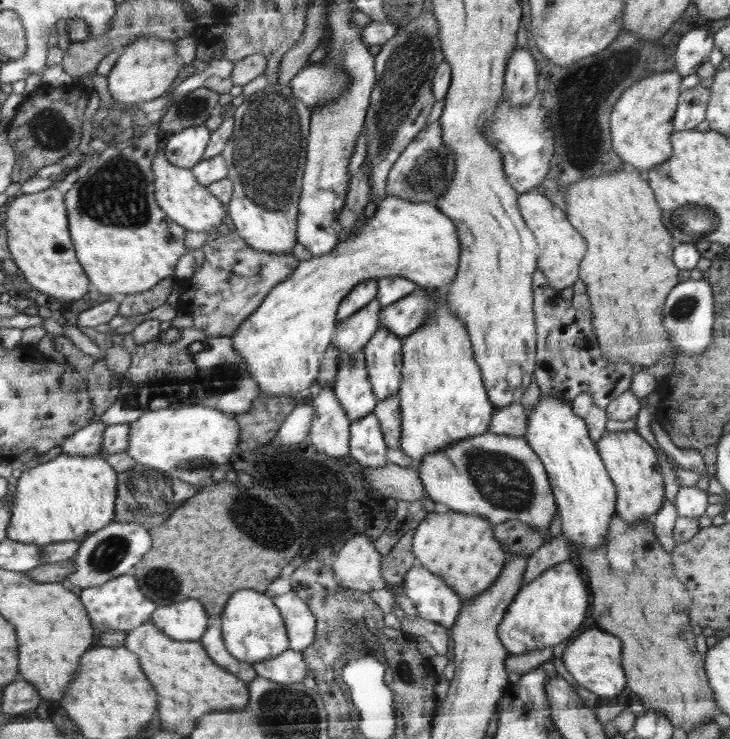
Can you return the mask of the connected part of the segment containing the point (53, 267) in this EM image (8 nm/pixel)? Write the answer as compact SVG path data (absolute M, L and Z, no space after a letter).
M48 187L46 190L34 194L16 196L9 202L8 218L5 225L8 229L8 247L16 266L24 274L28 283L36 290L56 298L62 302L79 301L88 292L88 276L84 274L82 266L76 260L76 253L71 242L69 232L68 212L64 204L64 195L56 188Z

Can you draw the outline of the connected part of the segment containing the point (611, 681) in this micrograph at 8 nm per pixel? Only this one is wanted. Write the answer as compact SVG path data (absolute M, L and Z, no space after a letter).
M594 627L582 632L578 638L572 639L567 644L563 651L563 663L578 685L594 692L600 698L616 696L624 690L624 684L626 684L626 676L620 664L620 656L622 656L620 650L622 650L620 640L616 636L606 634L600 628Z

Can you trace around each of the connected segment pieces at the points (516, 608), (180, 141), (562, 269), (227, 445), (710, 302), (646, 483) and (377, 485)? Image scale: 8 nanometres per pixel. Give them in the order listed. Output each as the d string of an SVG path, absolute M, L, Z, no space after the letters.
M569 559L550 567L519 591L499 625L498 635L503 646L519 655L534 650L553 648L566 640L586 618L588 588Z
M205 125L192 126L172 135L165 142L165 155L171 164L191 170L195 165L204 160L203 155L211 142L211 131Z
M536 189L522 193L519 205L524 218L528 218L527 226L532 226L532 230L536 230L535 238L540 238L540 272L548 277L548 282L551 282L552 287L561 290L560 294L564 294L564 298L571 301L574 293L572 285L579 280L578 268L586 254L587 242L571 226L566 212L560 210L560 207L556 206L551 199L538 194Z
M173 405L164 409L148 411L138 421L130 423L130 436L128 436L128 448L126 453L137 463L158 469L160 472L172 478L176 483L184 481L197 486L218 466L226 464L236 450L236 444L240 444L242 428L235 418L235 413L224 411L207 406Z
M692 278L680 282L671 290L664 309L665 327L670 332L677 355L694 356L702 354L712 342L714 322L714 299L711 286L707 280Z
M636 430L606 431L596 445L618 491L617 512L620 518L632 525L644 519L652 520L660 508L663 508L666 498L666 482L658 466L654 447Z
M389 462L378 468L362 467L362 476L376 492L388 498L414 502L427 496L419 473L413 466L404 468Z

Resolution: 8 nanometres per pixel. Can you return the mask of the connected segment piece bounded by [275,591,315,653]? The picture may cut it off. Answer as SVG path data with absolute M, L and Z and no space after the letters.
M294 592L276 598L276 607L287 621L291 648L307 652L315 640L315 618L309 607Z

